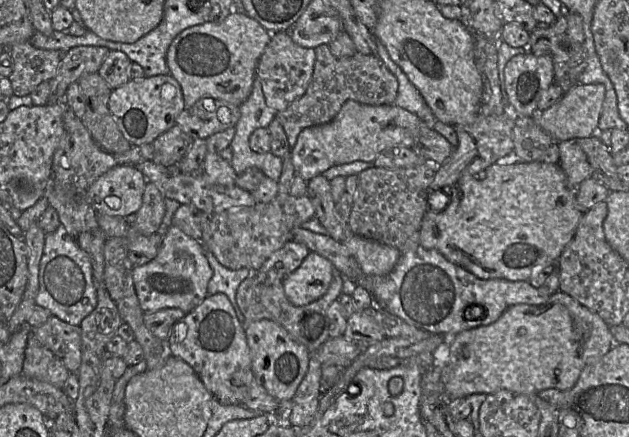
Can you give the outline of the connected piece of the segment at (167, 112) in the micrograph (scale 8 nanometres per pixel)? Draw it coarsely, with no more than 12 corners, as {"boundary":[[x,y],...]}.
{"boundary":[[170,74],[130,79],[108,107],[133,145],[153,143],[184,110]]}

